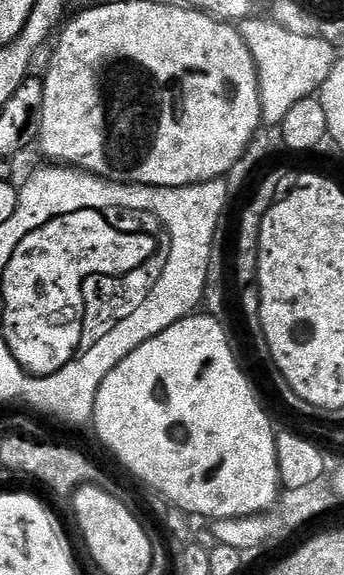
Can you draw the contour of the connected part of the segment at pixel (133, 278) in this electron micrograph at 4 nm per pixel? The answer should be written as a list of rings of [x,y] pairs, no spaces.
[[[162,230],[159,235],[159,247],[156,256],[149,262],[143,263],[137,269],[120,273],[116,276],[105,274],[92,274],[87,276],[82,283],[82,342],[95,342],[100,340],[105,333],[111,333],[117,321],[125,321],[130,314],[134,314],[142,302],[151,292],[154,278],[163,271],[165,263],[169,259],[170,246],[169,233]]]

